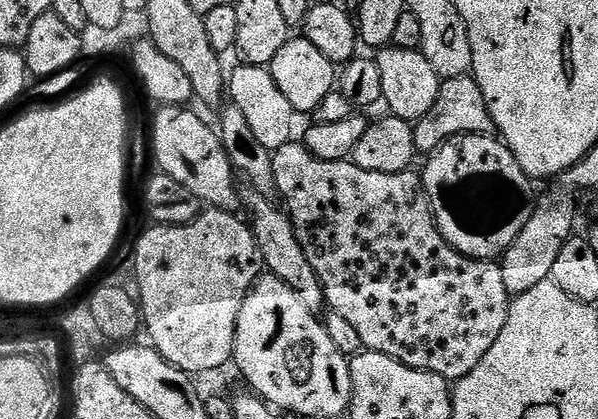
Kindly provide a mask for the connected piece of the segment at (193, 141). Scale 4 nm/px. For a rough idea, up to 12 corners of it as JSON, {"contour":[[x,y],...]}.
{"contour":[[189,106],[154,159],[207,208],[134,247],[149,346],[180,370],[234,357],[264,264],[234,166]]}

